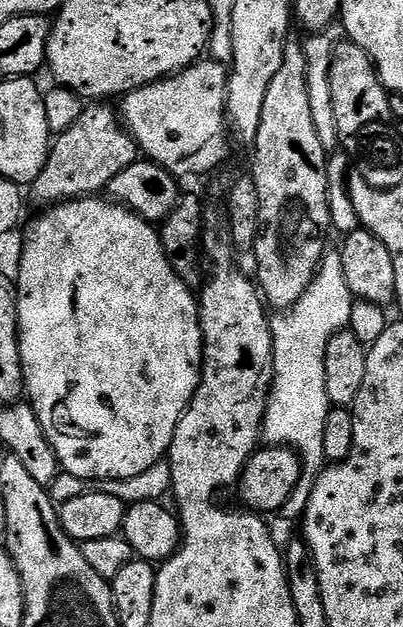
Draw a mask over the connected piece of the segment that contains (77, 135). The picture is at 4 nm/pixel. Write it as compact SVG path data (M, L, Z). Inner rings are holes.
M88 105L85 106L84 112L78 117L78 121L74 121L74 125L70 125L70 129L66 129L62 134L55 136L51 140L49 149L48 149L48 160L44 163L44 168L42 169L42 173L38 173L38 177L32 180L30 184L30 190L32 190L32 195L30 191L30 199L32 199L36 203L41 203L41 208L47 209L57 203L66 203L69 199L82 199L85 197L95 196L97 193L103 192L105 188L107 188L108 183L110 181L114 181L114 177L118 177L118 173L122 173L122 169L126 169L131 165L131 163L137 162L138 159L138 148L136 143L132 139L131 135L128 134L121 116L119 114L116 115L111 111L111 106L108 105Z

